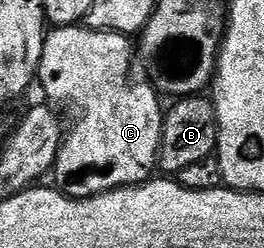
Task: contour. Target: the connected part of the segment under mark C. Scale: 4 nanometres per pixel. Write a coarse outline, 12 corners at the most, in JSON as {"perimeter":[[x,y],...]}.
{"perimeter":[[57,26],[37,71],[77,111],[52,179],[86,200],[154,175],[162,97],[124,32]]}

